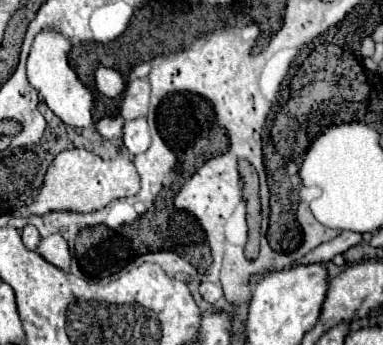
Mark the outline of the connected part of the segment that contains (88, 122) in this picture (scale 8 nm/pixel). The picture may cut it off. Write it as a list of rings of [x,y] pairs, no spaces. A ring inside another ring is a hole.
[[[55,31],[39,33],[33,41],[33,47],[27,59],[27,77],[29,77],[29,83],[39,91],[41,99],[49,105],[49,109],[59,119],[63,119],[63,123],[71,127],[91,127],[93,125],[91,111],[93,111],[95,95],[69,67],[69,61],[67,61],[69,49],[71,49],[71,43],[67,41],[67,37]]]

